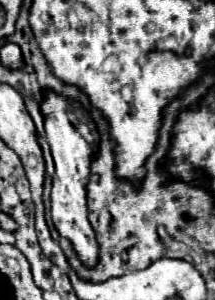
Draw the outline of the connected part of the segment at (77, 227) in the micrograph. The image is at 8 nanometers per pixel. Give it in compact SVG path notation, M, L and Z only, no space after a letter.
M47 92L45 102L41 104L41 112L45 116L45 134L47 134L47 142L51 146L51 154L55 160L55 176L53 176L50 194L51 218L57 232L71 240L79 258L87 266L93 266L93 262L97 262L97 242L95 242L93 228L89 226L87 206L85 206L85 186L89 178L89 162L91 162L93 148L69 122L69 116L67 116L69 106L71 102L67 102L67 98L57 96L53 92Z

